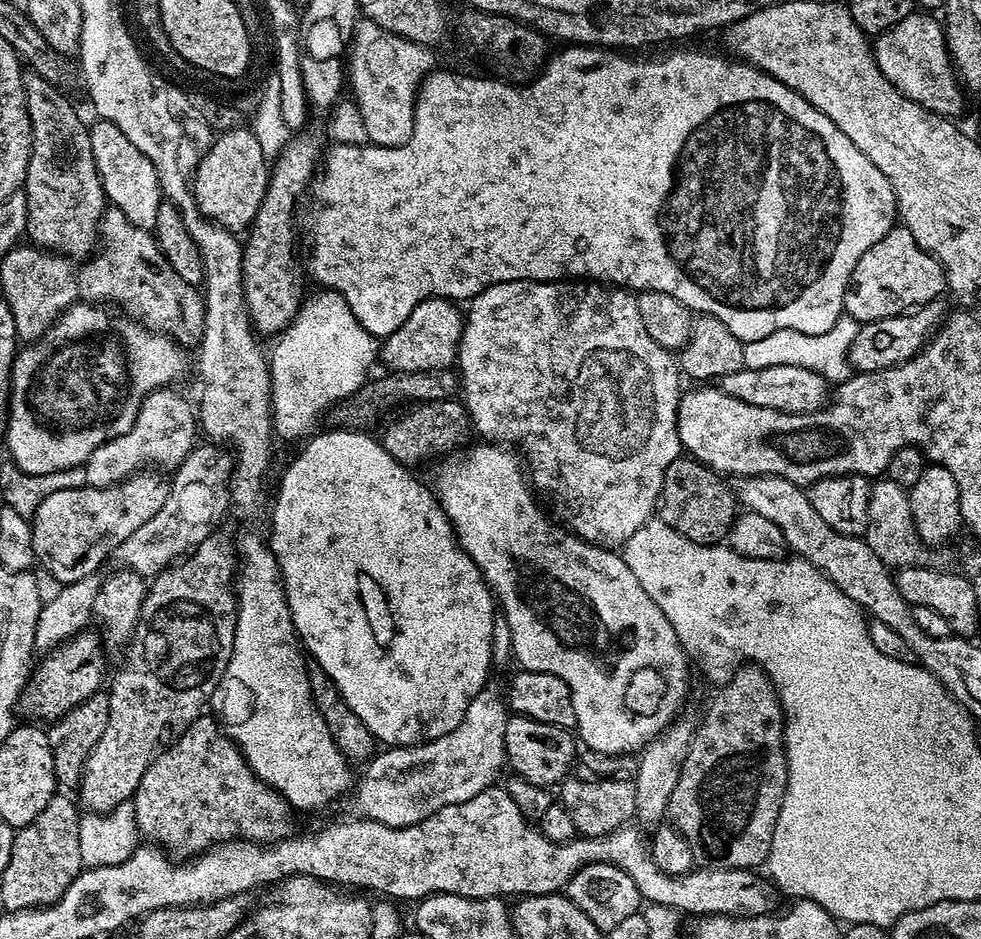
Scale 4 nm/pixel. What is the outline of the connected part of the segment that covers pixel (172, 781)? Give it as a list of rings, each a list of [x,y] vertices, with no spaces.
[[[204,719],[193,720],[168,749],[165,747],[157,751],[146,774],[142,774],[142,782],[138,782],[136,795],[130,801],[137,833],[172,858],[198,856],[209,848],[223,844],[225,840],[239,838],[261,845],[285,839],[293,831],[292,824],[288,821],[294,815],[292,805],[284,799],[281,792],[275,792],[270,785],[255,776],[236,743],[215,719]]]

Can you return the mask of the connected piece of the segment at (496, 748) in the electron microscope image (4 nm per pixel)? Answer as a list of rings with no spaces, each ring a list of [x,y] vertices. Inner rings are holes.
[[[486,686],[470,702],[462,722],[450,730],[450,734],[442,734],[442,738],[434,738],[425,744],[409,744],[407,746],[388,746],[377,751],[367,761],[364,777],[355,785],[356,808],[361,817],[383,824],[385,828],[405,828],[414,826],[426,818],[430,818],[438,810],[446,806],[454,806],[458,802],[466,802],[487,788],[493,787],[501,779],[500,771],[506,768],[504,739],[506,738],[506,722],[510,709],[505,697],[493,686]]]

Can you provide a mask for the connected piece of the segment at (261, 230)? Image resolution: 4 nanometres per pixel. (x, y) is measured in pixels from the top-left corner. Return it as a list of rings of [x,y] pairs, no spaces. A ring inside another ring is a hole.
[[[308,131],[293,135],[296,137],[292,141],[289,139],[280,149],[279,156],[270,168],[268,189],[262,198],[262,206],[258,206],[258,214],[251,228],[247,229],[248,240],[243,241],[244,301],[248,307],[248,317],[252,319],[252,327],[261,337],[275,337],[283,332],[296,319],[306,300],[306,268],[301,257],[300,260],[296,257],[296,203],[304,191],[308,192],[313,187],[314,177],[322,164],[320,140]]]

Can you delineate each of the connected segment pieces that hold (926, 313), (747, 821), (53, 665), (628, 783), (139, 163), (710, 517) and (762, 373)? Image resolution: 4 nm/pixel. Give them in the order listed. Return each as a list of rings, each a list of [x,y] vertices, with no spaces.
[[[943,299],[931,300],[929,304],[923,304],[905,315],[860,324],[854,334],[854,342],[850,342],[848,347],[849,365],[856,372],[877,372],[883,368],[893,368],[912,356],[917,356],[933,333],[939,329],[946,315],[944,303]]]
[[[748,662],[737,668],[727,684],[719,689],[720,692],[712,700],[712,705],[704,712],[704,721],[698,724],[692,737],[692,745],[686,754],[686,762],[682,762],[682,774],[678,774],[678,786],[674,786],[674,794],[670,794],[667,819],[690,842],[692,859],[697,865],[705,868],[738,868],[749,870],[765,863],[770,854],[770,842],[774,838],[774,826],[778,822],[780,807],[788,785],[788,767],[784,757],[784,713],[780,711],[780,700],[776,696],[776,687],[772,680],[761,668]]]
[[[83,630],[64,641],[59,648],[47,653],[44,661],[35,665],[30,679],[18,699],[18,712],[29,716],[32,722],[51,722],[64,716],[95,692],[101,691],[104,680],[104,655],[106,649],[101,637],[91,630]]]
[[[602,755],[592,759],[596,760],[588,760],[585,764],[577,763],[564,777],[558,788],[558,800],[570,814],[579,835],[608,836],[614,830],[625,827],[636,815],[636,764],[620,764],[624,762]]]
[[[97,119],[95,123],[96,125],[93,123],[88,130],[90,150],[98,166],[107,203],[122,210],[122,214],[126,214],[126,218],[134,226],[155,229],[162,193],[160,175],[154,162],[150,162],[150,158],[146,158],[146,154],[142,154],[142,150],[138,150],[138,146],[134,146],[134,142],[130,142],[130,138],[126,138],[126,134],[122,134],[122,130],[114,126],[114,122]]]
[[[687,454],[680,455],[666,466],[658,501],[658,519],[695,544],[721,543],[738,515],[738,505],[735,491],[720,480],[723,480],[721,473],[713,468],[699,464]]]
[[[766,366],[743,368],[732,374],[719,377],[719,387],[730,398],[738,398],[750,406],[762,406],[779,412],[812,412],[823,408],[830,396],[830,384],[820,373],[802,366]]]

